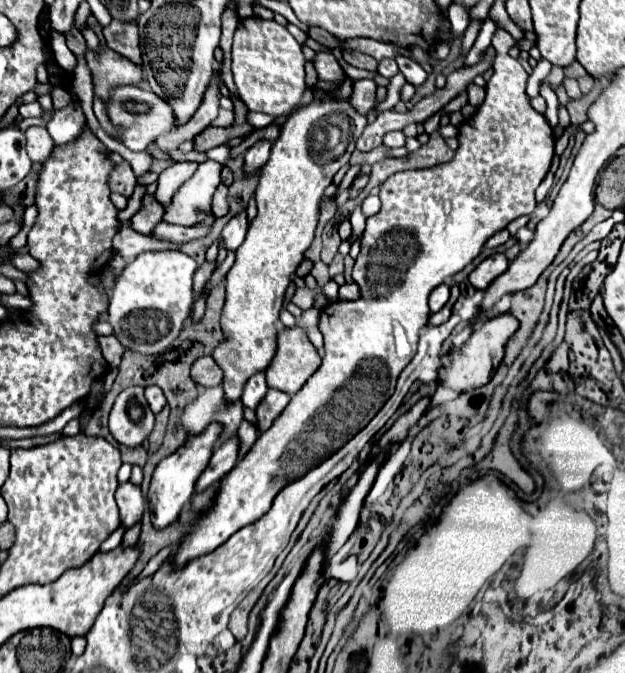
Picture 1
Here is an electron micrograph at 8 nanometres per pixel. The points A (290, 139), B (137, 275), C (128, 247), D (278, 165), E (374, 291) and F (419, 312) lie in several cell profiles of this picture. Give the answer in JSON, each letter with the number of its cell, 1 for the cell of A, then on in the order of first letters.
{"A":1,"B":2,"C":3,"D":1,"E":4,"F":4}

